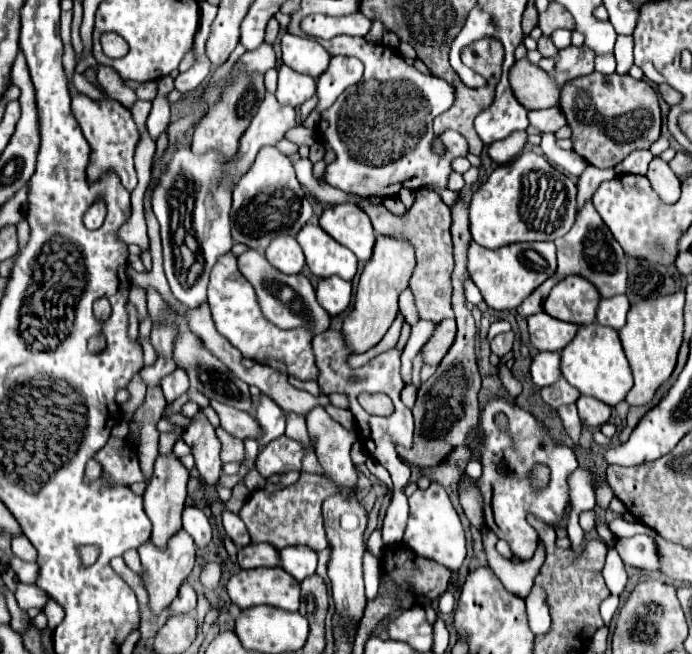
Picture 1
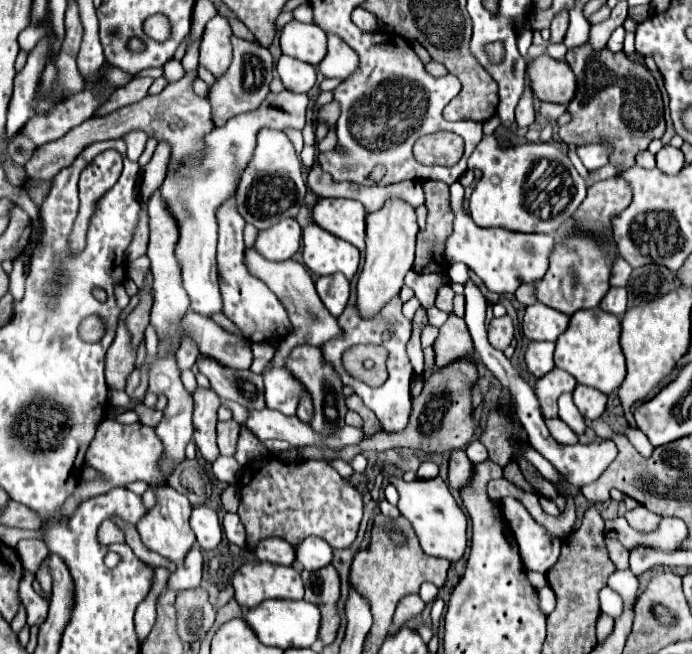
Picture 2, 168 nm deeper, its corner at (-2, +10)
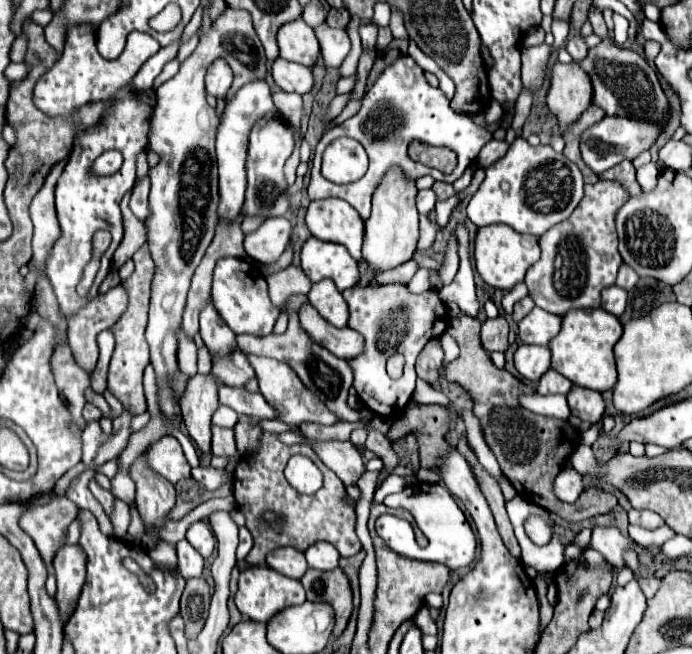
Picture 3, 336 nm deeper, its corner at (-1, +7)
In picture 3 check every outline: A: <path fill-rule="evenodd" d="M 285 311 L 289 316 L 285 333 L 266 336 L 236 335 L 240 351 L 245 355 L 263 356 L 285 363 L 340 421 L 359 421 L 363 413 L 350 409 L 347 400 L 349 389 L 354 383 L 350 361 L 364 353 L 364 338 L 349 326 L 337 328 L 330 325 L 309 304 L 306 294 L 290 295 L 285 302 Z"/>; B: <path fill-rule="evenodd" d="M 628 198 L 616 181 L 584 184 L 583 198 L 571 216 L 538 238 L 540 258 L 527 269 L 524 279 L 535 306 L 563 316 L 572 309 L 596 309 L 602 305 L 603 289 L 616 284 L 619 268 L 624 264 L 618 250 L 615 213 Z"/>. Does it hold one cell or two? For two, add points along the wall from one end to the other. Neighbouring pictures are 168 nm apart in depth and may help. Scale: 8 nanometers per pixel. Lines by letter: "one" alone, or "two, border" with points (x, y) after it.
A: two, border (308, 302), (298, 311), (300, 326), (313, 340), (349, 362)
B: one

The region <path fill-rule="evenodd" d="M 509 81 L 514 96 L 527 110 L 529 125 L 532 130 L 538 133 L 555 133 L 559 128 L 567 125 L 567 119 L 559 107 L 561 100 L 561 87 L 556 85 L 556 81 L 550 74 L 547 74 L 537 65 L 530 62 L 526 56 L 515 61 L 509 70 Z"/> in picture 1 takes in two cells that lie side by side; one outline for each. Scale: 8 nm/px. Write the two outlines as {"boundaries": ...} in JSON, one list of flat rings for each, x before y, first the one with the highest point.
{"boundaries":[[[526,56,512,65,509,81,514,96,527,111,559,105,561,87,556,85,550,74,531,63]],[[559,105,552,108,527,111,529,125,538,133,555,133,567,125,567,119]]]}

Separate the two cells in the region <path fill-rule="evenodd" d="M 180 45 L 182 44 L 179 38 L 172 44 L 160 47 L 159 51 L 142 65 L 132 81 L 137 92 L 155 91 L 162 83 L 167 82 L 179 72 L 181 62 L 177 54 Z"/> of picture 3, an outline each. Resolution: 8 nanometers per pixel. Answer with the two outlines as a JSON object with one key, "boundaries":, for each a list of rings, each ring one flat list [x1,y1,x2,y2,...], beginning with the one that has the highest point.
{"boundaries":[[[179,38,172,44,160,47,159,51,142,65,132,81,137,92,155,91,154,82,156,77,161,74,164,65,177,58,180,45,182,44]],[[179,58,173,59,164,65,161,74,159,74,155,79,154,88,156,89,160,87,162,83,165,83,169,79,173,78,175,74,179,72,179,65,181,65]]]}

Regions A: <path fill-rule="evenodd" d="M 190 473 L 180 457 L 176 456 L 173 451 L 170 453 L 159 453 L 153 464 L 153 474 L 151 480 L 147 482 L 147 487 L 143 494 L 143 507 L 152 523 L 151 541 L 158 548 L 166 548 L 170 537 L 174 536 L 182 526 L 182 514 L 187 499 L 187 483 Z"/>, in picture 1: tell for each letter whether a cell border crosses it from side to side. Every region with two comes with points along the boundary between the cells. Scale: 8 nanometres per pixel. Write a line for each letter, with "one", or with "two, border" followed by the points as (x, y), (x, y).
A: one

